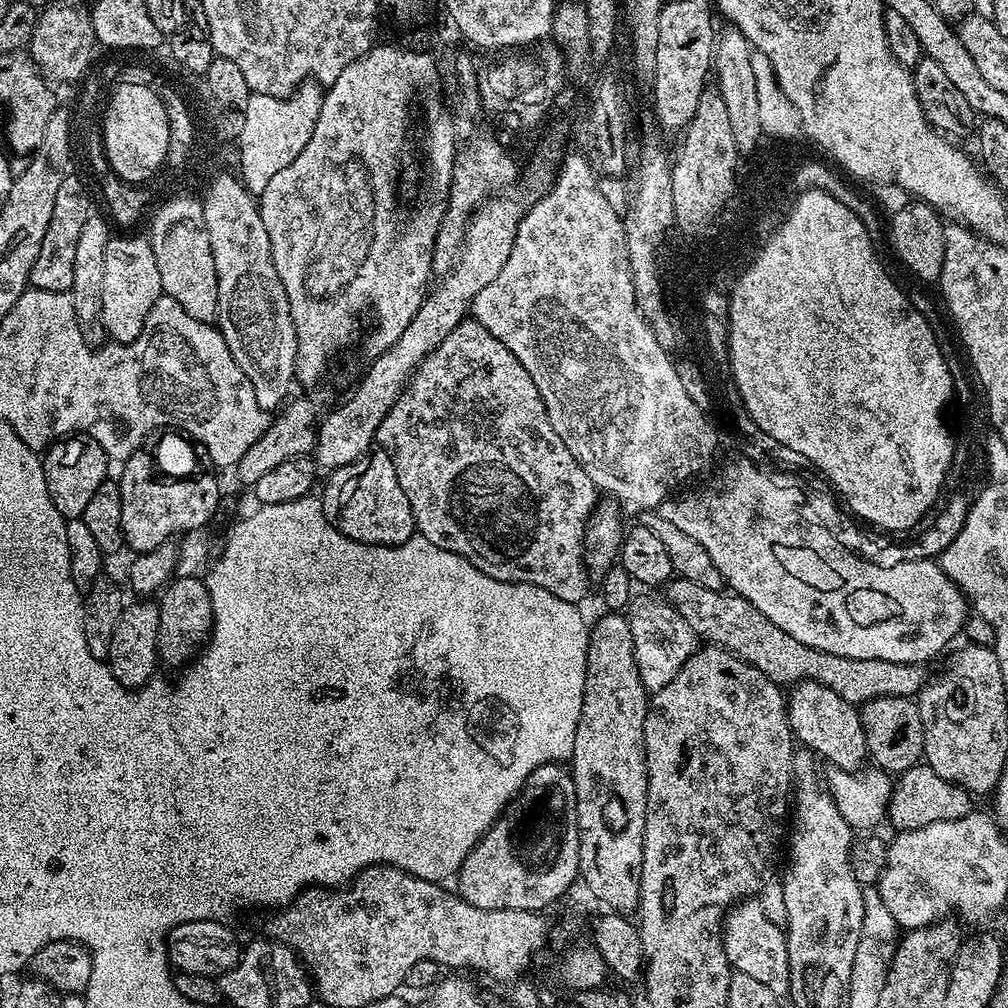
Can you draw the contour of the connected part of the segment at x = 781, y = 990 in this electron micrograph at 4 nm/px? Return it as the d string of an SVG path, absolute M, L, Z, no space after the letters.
M745 898L731 905L727 909L722 931L726 958L735 971L750 974L750 978L763 982L778 997L789 995L790 958L787 956L785 929L768 917L759 899Z

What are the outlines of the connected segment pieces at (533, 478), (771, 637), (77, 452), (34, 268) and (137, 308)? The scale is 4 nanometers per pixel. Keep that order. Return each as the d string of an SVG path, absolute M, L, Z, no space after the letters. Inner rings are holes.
M465 318L461 324L454 326L454 330L450 330L450 334L446 334L446 338L442 338L438 347L418 365L408 385L404 387L404 393L396 399L394 406L390 406L386 418L382 418L382 424L376 431L375 443L394 462L394 474L398 474L398 482L402 482L402 491L410 502L419 535L434 542L434 546L442 546L442 550L450 550L466 558L478 570L482 570L482 574L490 574L490 578L511 584L533 584L542 590L550 590L550 594L571 604L581 603L580 599L587 594L590 583L586 567L586 529L598 503L598 489L577 459L548 427L544 404L522 362L518 362L518 358L514 358L514 354L510 354L510 350L506 350L506 346L502 346L502 342L490 334L490 330L486 330L486 326L477 320Z
M673 578L666 585L666 599L669 604L686 618L686 626L694 630L701 641L724 648L750 666L762 670L766 678L781 686L791 686L801 680L813 680L822 686L830 686L838 698L851 704L862 706L867 700L879 696L915 697L926 683L924 664L903 664L886 662L874 658L846 658L806 646L798 638L790 638L786 630L778 630L762 610L758 610L746 598L728 590L710 590L696 582Z
M73 434L57 440L43 453L42 459L46 486L50 490L50 498L54 506L58 506L65 521L81 519L90 498L94 498L94 490L98 490L98 486L102 486L105 480L109 479L108 455L98 442L94 442L94 438L83 434Z
M72 174L64 175L62 186L58 186L58 198L54 198L54 215L50 218L50 226L46 226L46 238L42 238L42 246L27 269L31 287L71 293L74 282L74 253L78 251L78 238L82 235L82 226L86 226L86 218L93 214L94 208L91 198L88 197L87 186Z
M120 234L117 238L109 239L106 246L106 275L103 276L100 283L102 290L102 298L100 299L99 319L104 320L104 328L109 332L111 339L117 344L134 344L141 338L140 335L146 332L148 323L148 315L154 306L154 302L158 302L158 298L162 295L162 278L158 274L158 262L154 262L154 250L151 243L147 239L139 240L138 237L132 236L136 234Z

